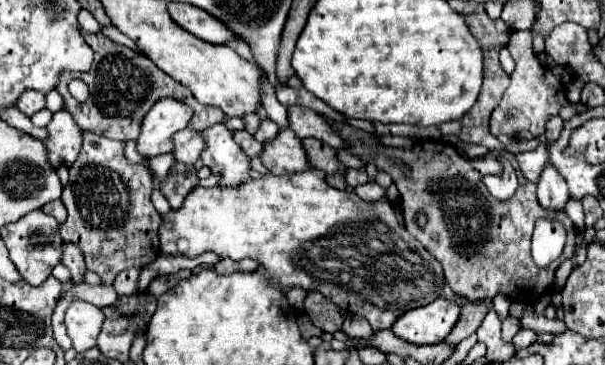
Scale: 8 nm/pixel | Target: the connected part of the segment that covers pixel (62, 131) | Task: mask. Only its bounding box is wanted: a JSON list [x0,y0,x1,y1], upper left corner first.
[41,111,81,169]

